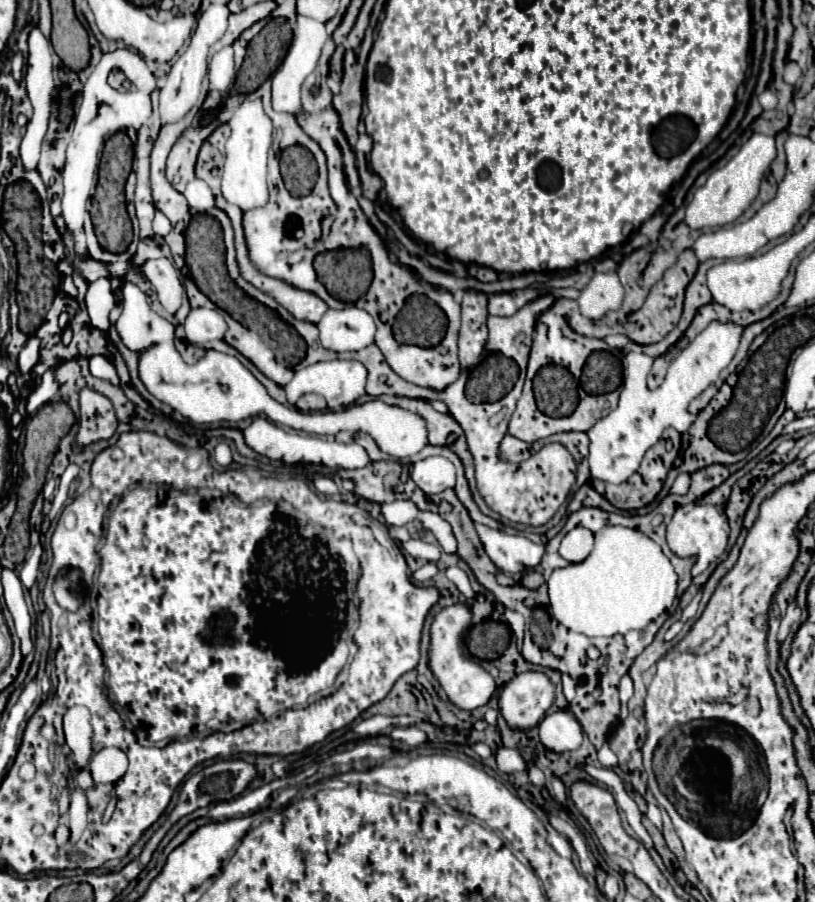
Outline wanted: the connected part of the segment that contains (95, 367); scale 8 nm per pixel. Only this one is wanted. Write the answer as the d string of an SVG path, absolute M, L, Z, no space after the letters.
M92 356L90 358L90 374L96 376L96 378L102 378L102 380L108 380L112 386L118 384L118 376L116 376L116 368L114 364L104 358L104 356Z

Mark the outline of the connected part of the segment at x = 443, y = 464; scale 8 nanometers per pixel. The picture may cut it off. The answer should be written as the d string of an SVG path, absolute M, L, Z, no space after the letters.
M430 456L412 464L412 480L426 494L438 494L446 488L454 488L456 470L444 456Z

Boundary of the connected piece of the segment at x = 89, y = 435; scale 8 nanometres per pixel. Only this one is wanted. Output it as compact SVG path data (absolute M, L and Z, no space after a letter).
M84 388L80 392L80 428L76 434L78 450L84 450L98 440L112 438L116 428L118 420L110 400L96 390Z

